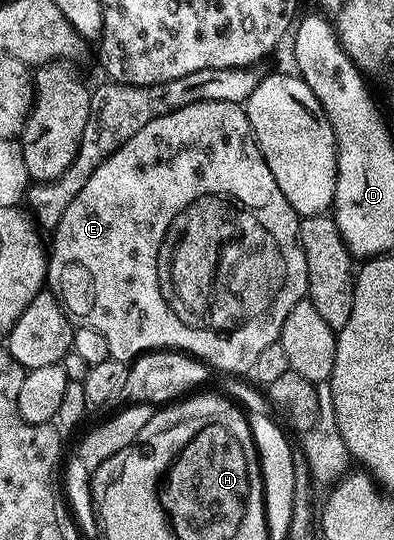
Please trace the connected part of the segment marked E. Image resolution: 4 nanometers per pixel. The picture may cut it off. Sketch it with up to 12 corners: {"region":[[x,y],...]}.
{"region":[[246,107],[93,170],[45,284],[112,360],[247,374],[306,297]]}

